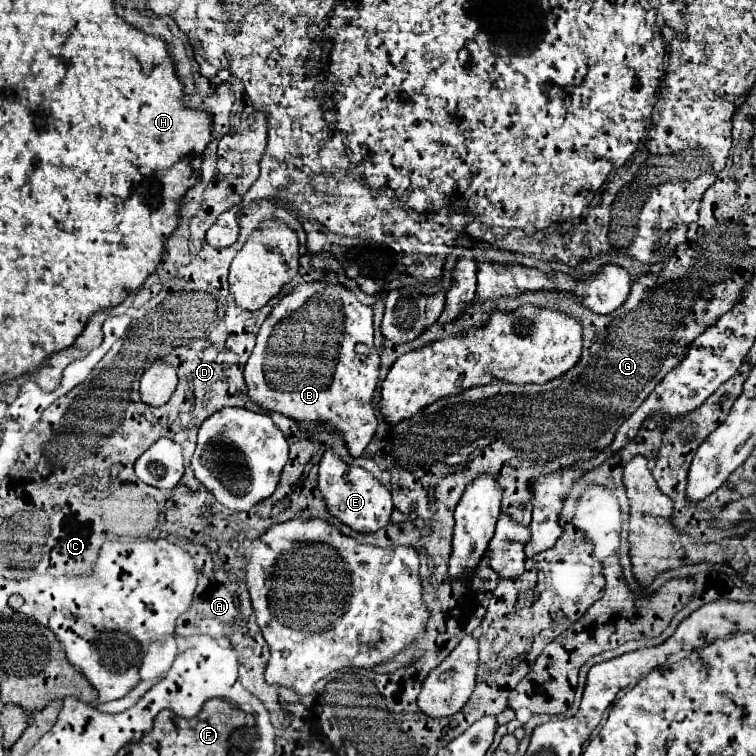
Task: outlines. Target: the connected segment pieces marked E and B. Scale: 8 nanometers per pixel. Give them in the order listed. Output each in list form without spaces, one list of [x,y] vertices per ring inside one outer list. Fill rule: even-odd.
[[[325,452],[321,464],[319,464],[319,492],[323,494],[323,500],[327,504],[327,512],[333,514],[339,522],[347,524],[355,532],[377,532],[383,526],[389,524],[393,502],[391,492],[383,488],[367,470],[359,466],[347,466],[339,456],[333,452]]]
[[[325,274],[323,280],[319,282],[313,282],[313,284],[299,284],[291,294],[287,294],[285,298],[281,298],[281,302],[271,310],[271,314],[267,316],[267,320],[263,322],[259,334],[257,334],[257,344],[255,344],[255,350],[253,354],[249,356],[247,364],[245,364],[245,384],[247,384],[247,394],[249,398],[263,410],[267,412],[279,412],[287,418],[293,418],[299,428],[303,430],[317,430],[319,426],[323,428],[329,428],[333,432],[337,432],[339,436],[343,436],[343,442],[345,446],[349,448],[349,454],[351,456],[361,456],[365,446],[371,442],[373,434],[375,434],[375,426],[377,426],[377,420],[375,420],[375,412],[373,412],[373,404],[371,404],[371,398],[373,398],[373,392],[375,392],[375,386],[377,386],[377,380],[379,380],[379,354],[373,346],[373,310],[365,304],[361,304],[355,294],[351,294],[351,290],[347,290],[345,286],[341,286],[337,282],[337,278],[333,274]],[[359,346],[367,346],[369,354],[361,354],[357,352]]]

